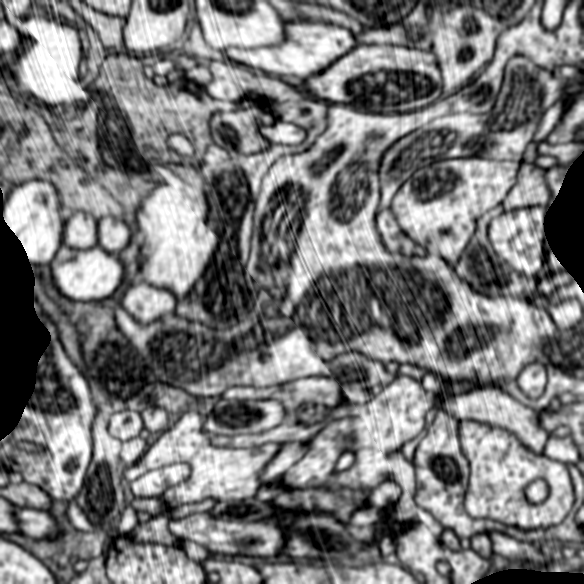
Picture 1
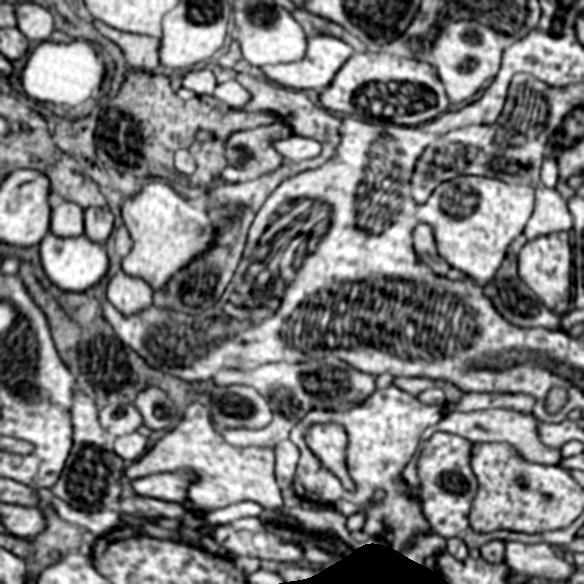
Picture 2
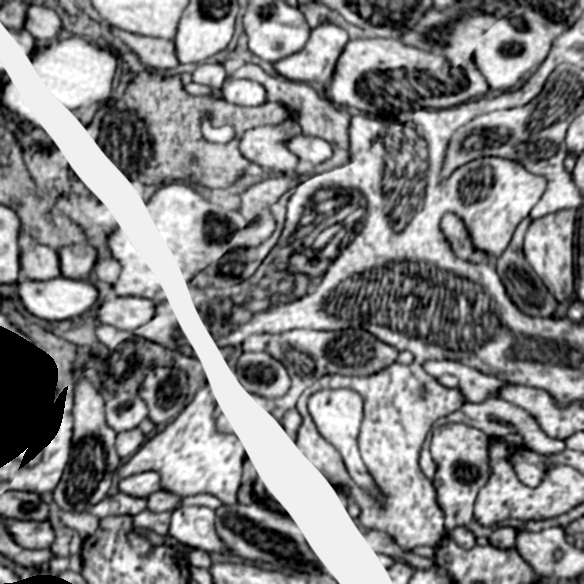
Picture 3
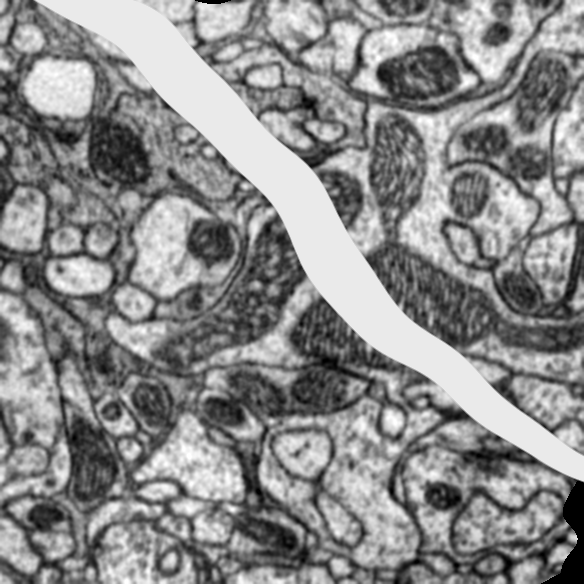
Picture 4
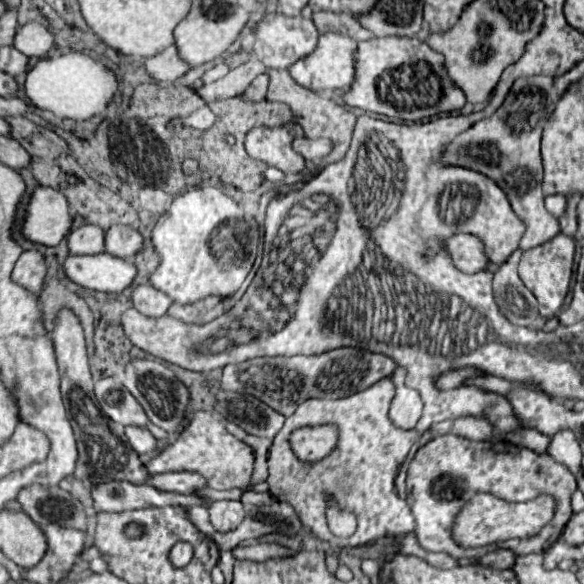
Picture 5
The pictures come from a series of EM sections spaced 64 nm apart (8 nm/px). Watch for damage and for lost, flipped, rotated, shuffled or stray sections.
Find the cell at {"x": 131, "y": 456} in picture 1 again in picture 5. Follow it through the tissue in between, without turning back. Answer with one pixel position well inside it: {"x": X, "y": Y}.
{"x": 141, "y": 439}

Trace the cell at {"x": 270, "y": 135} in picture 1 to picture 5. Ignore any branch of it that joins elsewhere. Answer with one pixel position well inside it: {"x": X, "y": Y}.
{"x": 312, "y": 150}

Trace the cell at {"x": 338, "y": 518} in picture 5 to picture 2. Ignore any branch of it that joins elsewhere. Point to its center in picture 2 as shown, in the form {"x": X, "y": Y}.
{"x": 326, "y": 441}

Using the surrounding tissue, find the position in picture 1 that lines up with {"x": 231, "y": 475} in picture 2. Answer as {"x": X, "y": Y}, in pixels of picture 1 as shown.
{"x": 207, "y": 472}

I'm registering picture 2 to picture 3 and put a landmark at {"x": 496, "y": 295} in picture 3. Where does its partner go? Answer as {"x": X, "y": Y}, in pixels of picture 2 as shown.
{"x": 486, "y": 307}

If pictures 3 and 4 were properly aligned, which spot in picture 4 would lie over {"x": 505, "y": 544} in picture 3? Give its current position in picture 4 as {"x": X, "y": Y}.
{"x": 486, "y": 573}

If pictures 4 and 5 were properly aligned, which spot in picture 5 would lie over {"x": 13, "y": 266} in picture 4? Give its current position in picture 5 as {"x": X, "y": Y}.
{"x": 27, "y": 260}

